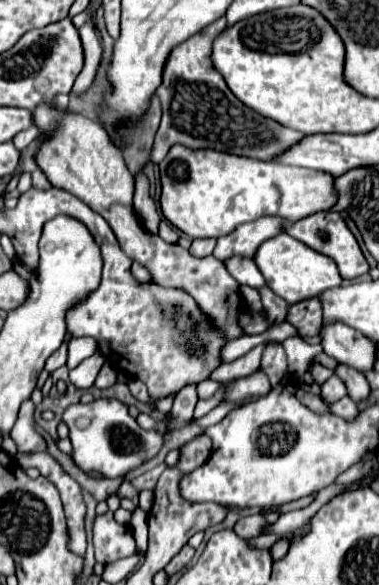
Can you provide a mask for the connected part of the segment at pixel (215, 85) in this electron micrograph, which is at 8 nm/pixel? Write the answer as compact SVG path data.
M220 18L172 50L168 64L164 68L162 84L156 90L162 102L162 122L150 152L152 162L158 164L166 156L170 144L184 144L188 148L214 148L236 156L274 160L306 136L302 132L280 126L278 122L268 120L262 114L254 112L252 108L244 106L226 88L224 78L216 70L212 70L210 64L212 40L224 28L226 20Z

